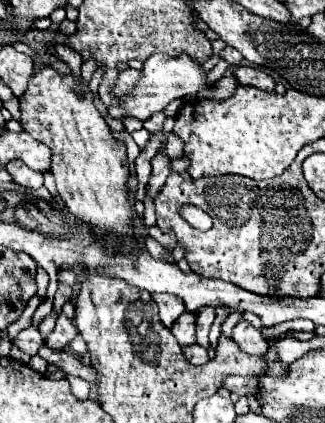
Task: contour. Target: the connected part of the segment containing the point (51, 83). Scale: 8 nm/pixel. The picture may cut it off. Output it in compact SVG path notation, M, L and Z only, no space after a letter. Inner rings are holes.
M43 66L29 78L29 86L19 100L21 100L21 120L19 122L21 122L23 130L53 150L53 176L57 182L57 192L59 192L61 200L65 202L65 208L89 226L89 230L93 234L93 242L105 254L121 252L125 242L137 240L139 244L143 244L143 238L135 234L135 222L133 222L135 212L133 212L133 202L127 192L127 180L129 180L129 172L131 172L127 148L125 148L125 142L117 140L111 134L111 128L105 124L101 112L97 110L97 106L93 102L95 94L91 92L89 82L85 82L81 76L75 76L73 72L59 74L53 66ZM77 86L83 88L83 94L75 94Z

